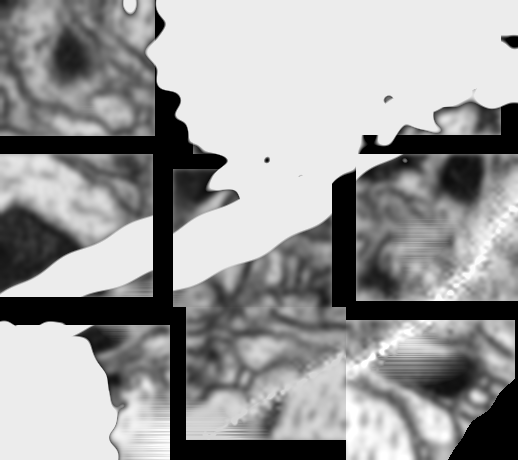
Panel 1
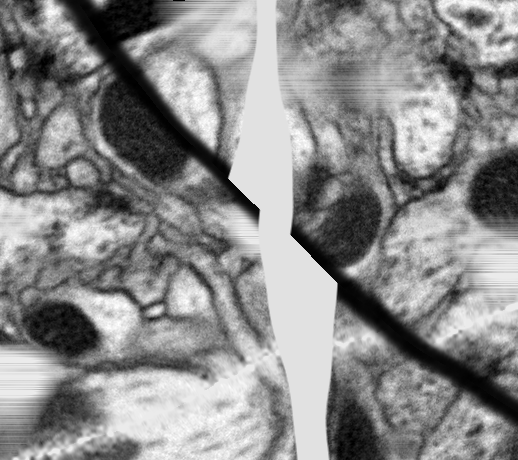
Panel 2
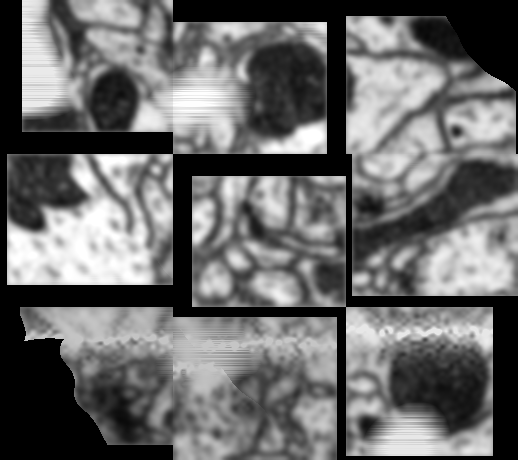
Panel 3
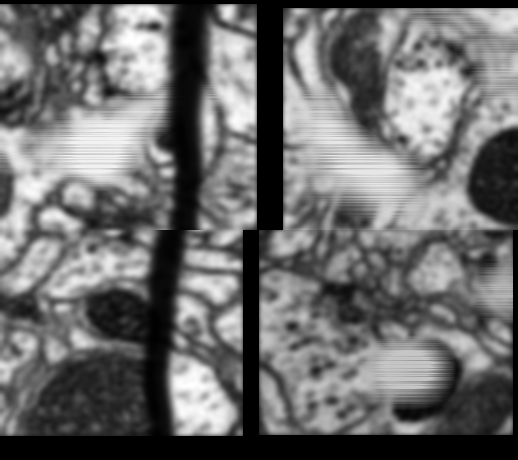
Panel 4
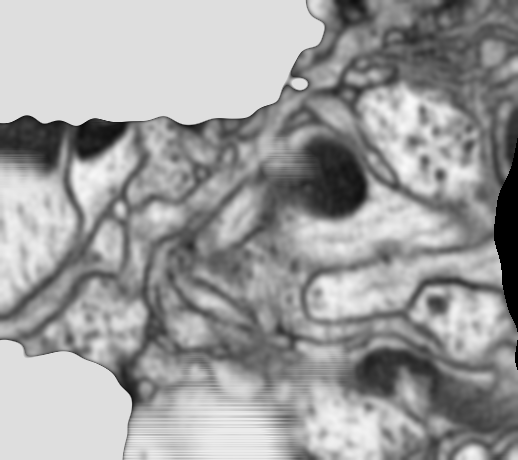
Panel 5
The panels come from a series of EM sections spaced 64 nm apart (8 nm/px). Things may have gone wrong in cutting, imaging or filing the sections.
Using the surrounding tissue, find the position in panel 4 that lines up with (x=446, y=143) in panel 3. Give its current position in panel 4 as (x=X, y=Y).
(x=248, y=34)

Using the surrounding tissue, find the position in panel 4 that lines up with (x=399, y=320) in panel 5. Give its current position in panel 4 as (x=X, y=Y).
(x=299, y=50)

